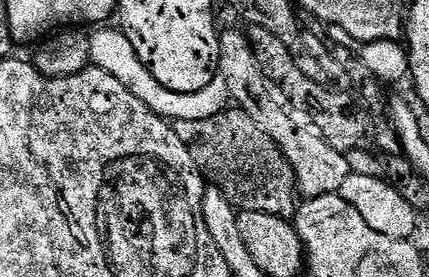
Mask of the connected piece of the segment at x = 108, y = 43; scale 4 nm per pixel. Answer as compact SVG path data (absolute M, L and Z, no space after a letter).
M107 28L96 29L99 31L90 35L92 63L100 66L105 72L109 72L109 76L121 80L121 84L125 84L125 88L129 88L129 92L133 92L133 96L137 96L137 100L141 100L141 104L145 104L157 116L168 119L172 123L185 120L209 120L209 116L217 116L223 110L228 109L231 93L229 84L225 84L223 78L216 76L213 80L209 80L209 84L205 84L201 92L189 92L188 94L173 92L165 88L165 84L161 84L161 80L157 80L153 72L149 72L147 65L137 56L133 44L129 44L129 40L123 35L122 29L103 29Z

